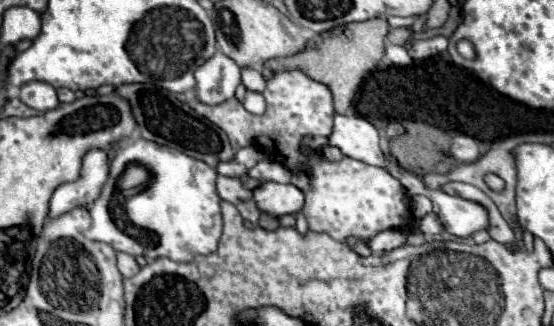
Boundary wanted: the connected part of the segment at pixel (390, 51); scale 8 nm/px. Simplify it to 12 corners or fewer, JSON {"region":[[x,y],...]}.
{"region":[[386,44],[386,56],[396,66],[412,64],[404,46]]}

